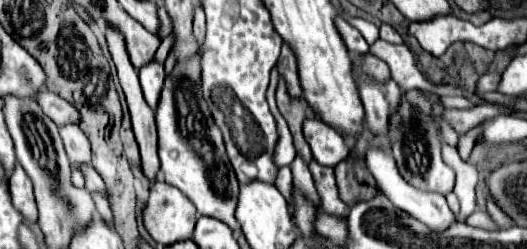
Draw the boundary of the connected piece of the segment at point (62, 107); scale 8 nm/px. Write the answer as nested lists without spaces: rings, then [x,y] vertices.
[[[41,89],[41,93],[37,95],[37,103],[41,105],[43,113],[47,117],[51,117],[57,125],[79,123],[77,109],[71,103],[67,103],[65,99],[61,99],[57,93],[49,91],[49,89]]]

